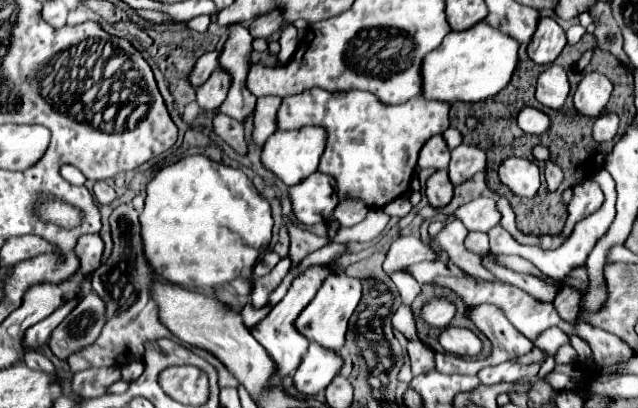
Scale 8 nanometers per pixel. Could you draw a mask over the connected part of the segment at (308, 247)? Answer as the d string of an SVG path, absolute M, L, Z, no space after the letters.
M283 217L283 222L290 232L290 252L288 252L288 256L292 258L292 266L296 266L306 254L310 254L310 252L314 252L314 250L332 242L330 238L320 238L320 236L308 232L308 230L300 228L287 217Z

